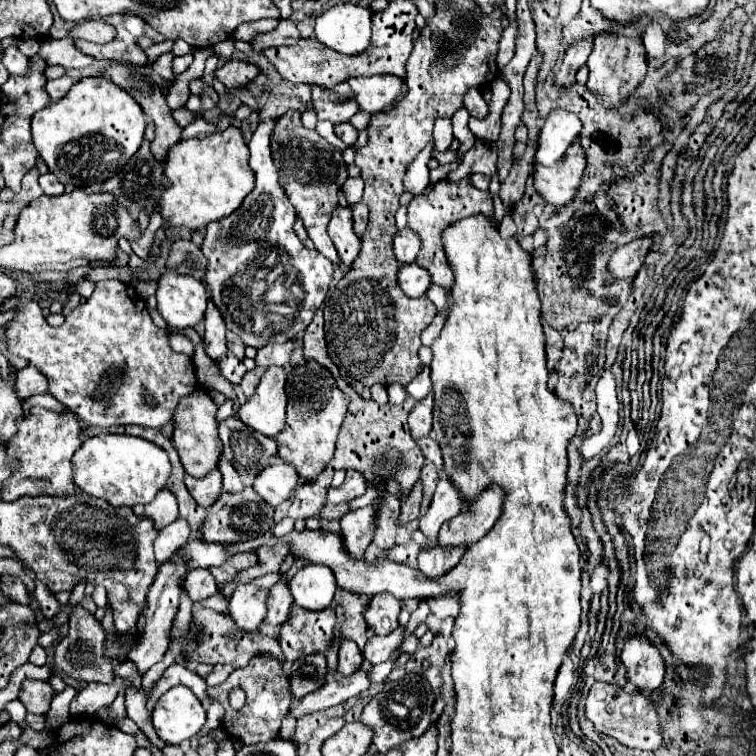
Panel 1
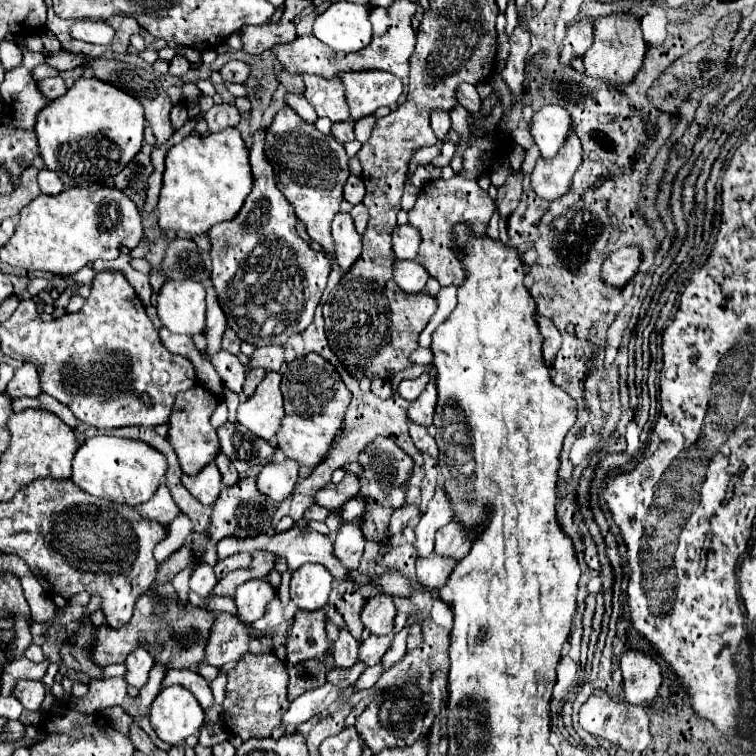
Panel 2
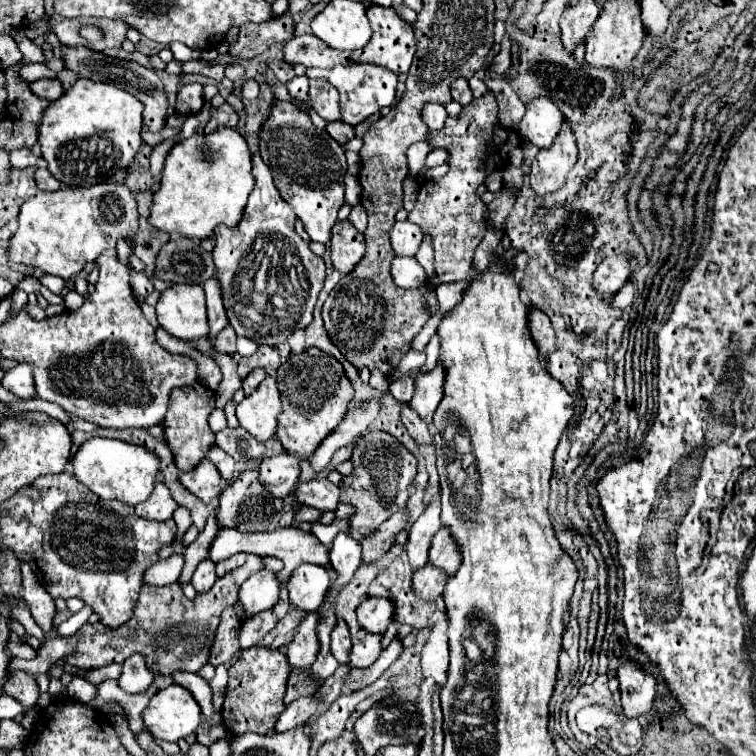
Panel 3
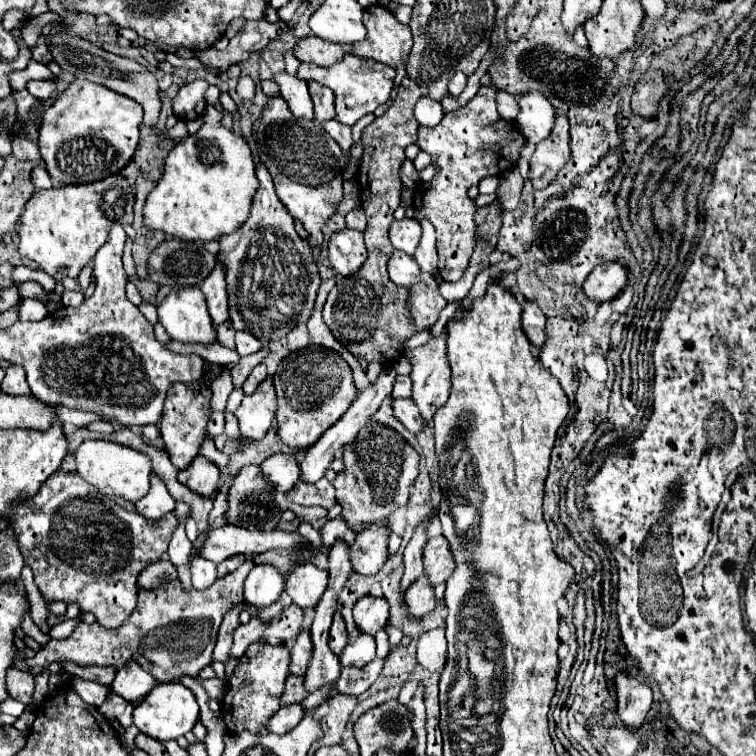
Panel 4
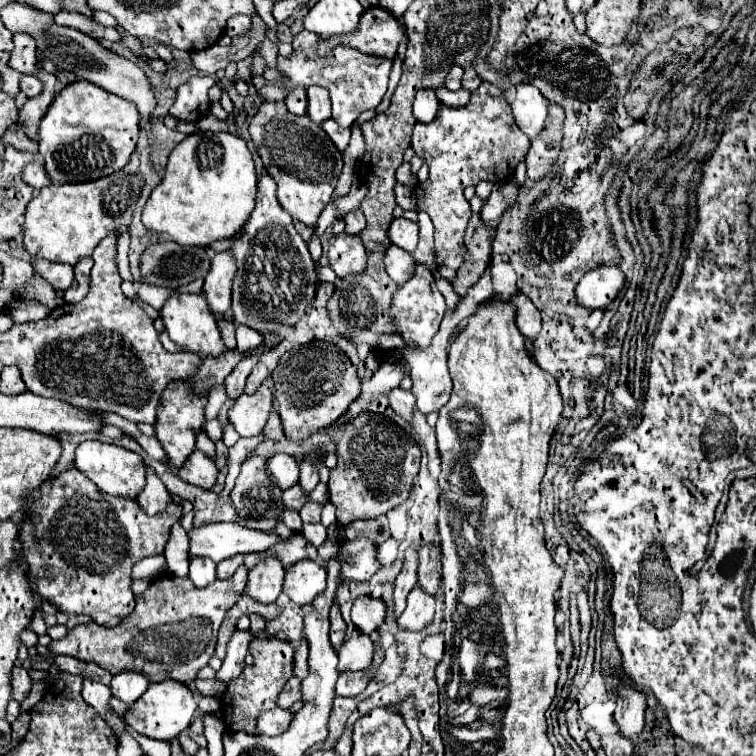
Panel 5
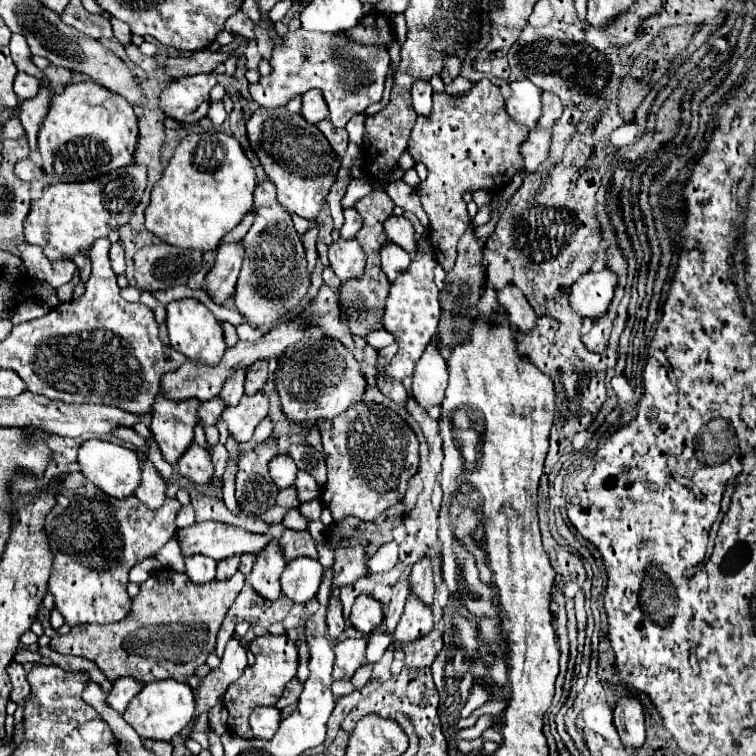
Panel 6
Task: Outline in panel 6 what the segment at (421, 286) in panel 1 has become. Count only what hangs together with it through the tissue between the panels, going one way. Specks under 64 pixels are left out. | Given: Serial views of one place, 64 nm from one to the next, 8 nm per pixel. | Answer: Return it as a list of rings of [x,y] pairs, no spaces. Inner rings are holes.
[[[386,242],[380,248],[380,266],[388,280],[396,280],[396,276],[404,268],[408,268],[408,260],[410,260],[410,256],[402,248],[396,248],[396,244],[392,244],[392,242]]]

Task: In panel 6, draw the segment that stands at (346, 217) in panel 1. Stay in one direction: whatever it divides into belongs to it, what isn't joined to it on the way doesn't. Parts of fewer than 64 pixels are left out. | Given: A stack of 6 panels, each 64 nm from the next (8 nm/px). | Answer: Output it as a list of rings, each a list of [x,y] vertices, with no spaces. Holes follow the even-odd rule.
[[[354,238],[348,242],[336,240],[330,246],[328,260],[330,260],[330,268],[340,278],[340,282],[346,282],[350,278],[358,278],[360,274],[364,274],[366,256]]]

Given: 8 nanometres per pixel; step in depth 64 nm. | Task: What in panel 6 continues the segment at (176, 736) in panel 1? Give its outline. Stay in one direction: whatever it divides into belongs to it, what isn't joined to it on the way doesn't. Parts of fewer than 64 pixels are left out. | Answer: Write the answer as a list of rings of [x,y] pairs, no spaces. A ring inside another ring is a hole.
[[[168,678],[168,680],[144,684],[142,690],[130,700],[122,718],[140,734],[140,738],[170,742],[192,720],[192,716],[194,716],[194,692],[192,692],[192,688],[184,682]]]

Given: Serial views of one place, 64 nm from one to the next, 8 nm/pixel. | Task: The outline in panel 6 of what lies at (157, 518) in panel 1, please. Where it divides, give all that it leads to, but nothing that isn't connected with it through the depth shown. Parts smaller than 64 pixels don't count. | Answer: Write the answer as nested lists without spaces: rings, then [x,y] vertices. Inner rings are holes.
[[[146,459],[142,462],[142,478],[140,486],[134,492],[148,508],[160,508],[160,504],[166,498],[166,482],[164,478],[156,472],[156,468],[151,461]]]

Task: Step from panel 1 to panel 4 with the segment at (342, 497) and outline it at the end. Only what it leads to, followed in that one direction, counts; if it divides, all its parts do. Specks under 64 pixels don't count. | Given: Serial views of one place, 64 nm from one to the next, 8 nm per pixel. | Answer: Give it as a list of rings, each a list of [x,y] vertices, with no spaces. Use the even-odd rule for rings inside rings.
[[[326,478],[318,480],[312,486],[304,484],[302,480],[298,480],[298,484],[288,492],[288,498],[294,504],[300,504],[300,506],[322,506],[326,510],[336,504],[334,488],[332,488],[332,484]]]

